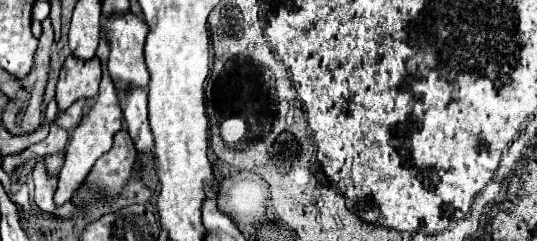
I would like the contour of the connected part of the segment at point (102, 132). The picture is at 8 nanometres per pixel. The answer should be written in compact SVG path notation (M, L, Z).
M101 33L100 46L96 52L96 58L102 64L102 82L100 82L100 94L96 96L94 104L90 106L90 110L84 114L84 118L80 120L80 124L72 130L68 146L66 146L66 160L64 166L60 170L60 180L58 180L58 190L54 194L54 202L56 206L62 206L64 202L68 202L68 198L72 198L76 184L80 184L88 172L92 170L94 162L108 152L108 148L112 148L112 138L116 132L122 130L122 106L120 106L120 98L116 92L116 86L112 82L112 76L106 68L106 60L108 60L108 41L104 34Z

